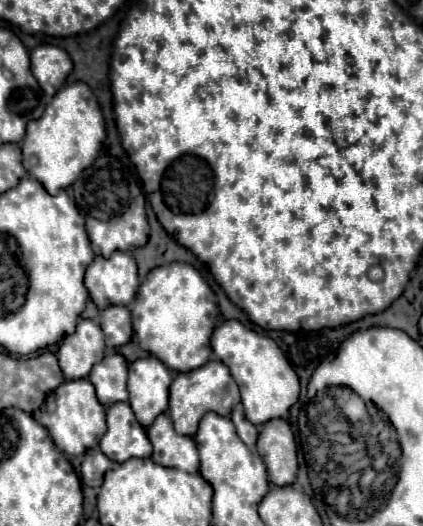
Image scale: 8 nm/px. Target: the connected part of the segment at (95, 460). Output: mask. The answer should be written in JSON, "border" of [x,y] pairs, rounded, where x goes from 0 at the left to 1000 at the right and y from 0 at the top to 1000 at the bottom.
{"border":[[[215,852],[201,859],[196,882],[191,882],[196,916],[215,928],[234,928],[248,894],[262,894],[262,890],[267,890],[267,878],[248,863],[239,863],[234,852]]]}

